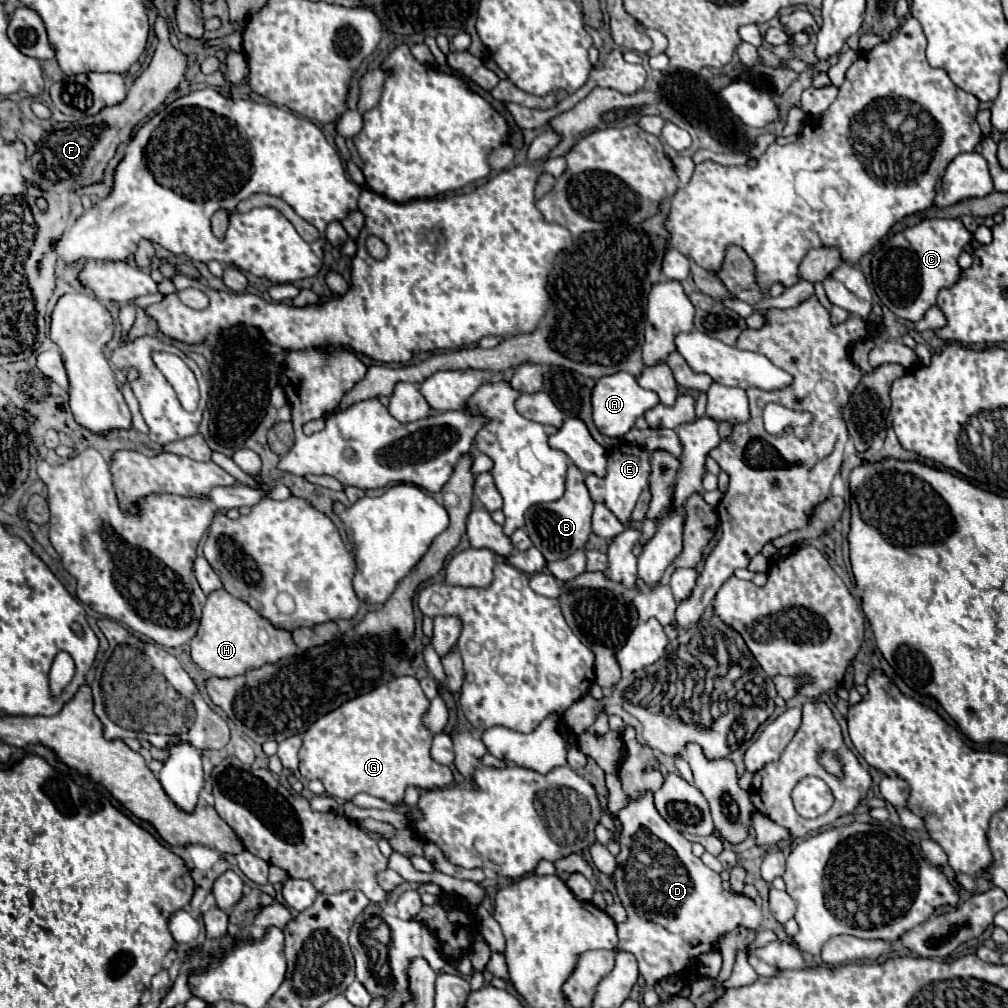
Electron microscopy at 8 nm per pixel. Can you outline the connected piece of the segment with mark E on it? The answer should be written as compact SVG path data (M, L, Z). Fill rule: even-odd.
M622 445L620 449L612 451L608 455L608 475L598 479L596 475L586 475L586 487L590 491L590 497L594 503L604 503L620 523L628 521L632 515L632 509L640 497L640 493L650 483L650 451L638 447L638 445Z

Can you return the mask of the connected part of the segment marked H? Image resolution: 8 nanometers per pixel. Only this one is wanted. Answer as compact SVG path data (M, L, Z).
M214 591L208 595L200 627L196 637L190 641L192 661L204 669L210 677L238 677L266 663L276 663L280 659L298 653L290 633L266 623L248 603L234 599L228 591Z

